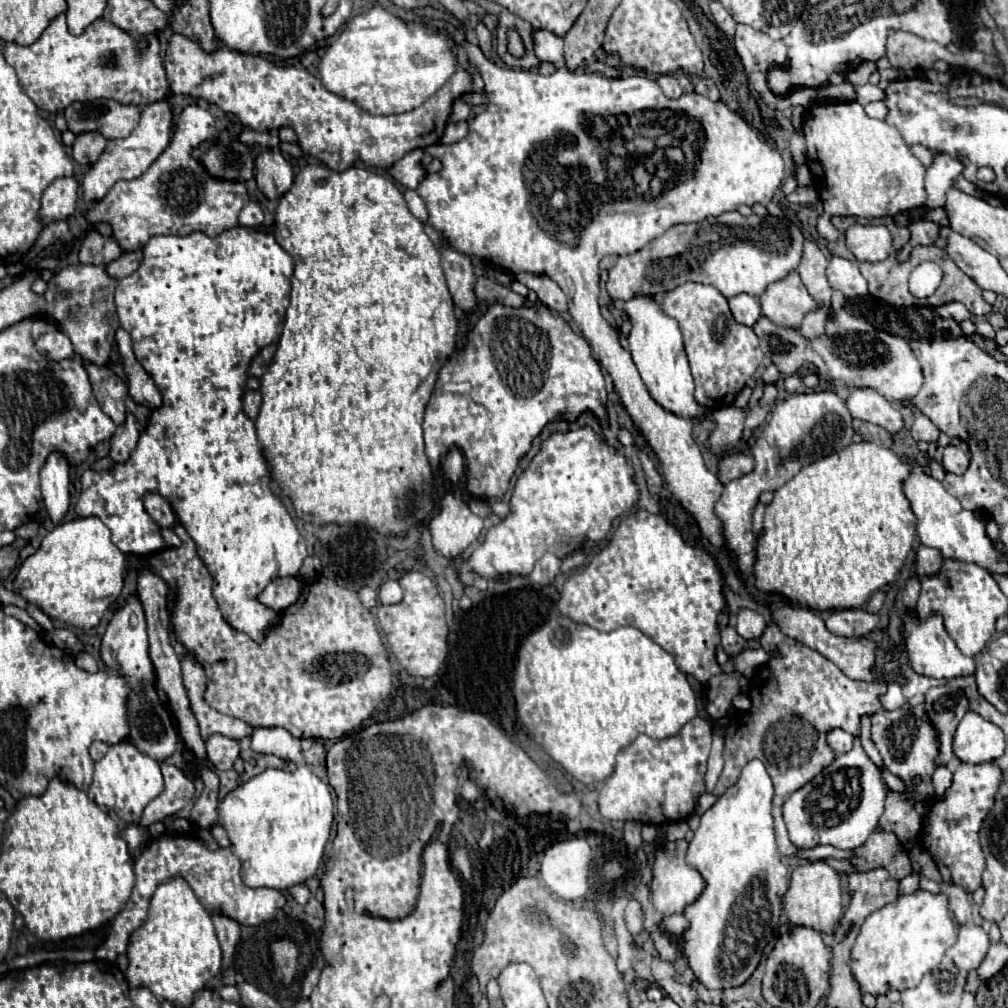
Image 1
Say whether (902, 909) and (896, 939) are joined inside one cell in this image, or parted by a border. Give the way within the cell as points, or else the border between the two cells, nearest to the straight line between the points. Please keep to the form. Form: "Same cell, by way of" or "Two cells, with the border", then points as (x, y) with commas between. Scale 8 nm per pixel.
Same cell, by way of (895, 929)

